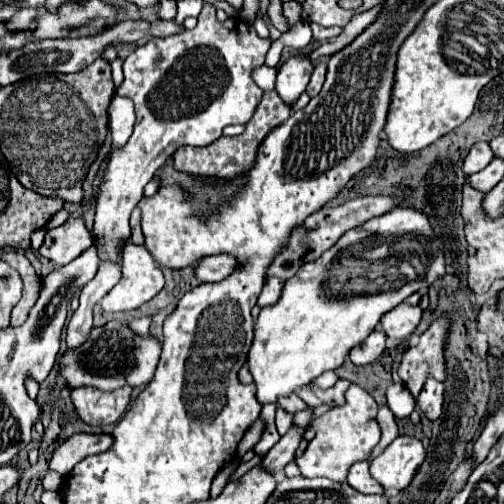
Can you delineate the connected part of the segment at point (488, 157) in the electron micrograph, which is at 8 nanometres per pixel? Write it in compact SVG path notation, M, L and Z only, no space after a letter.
M477 142L477 144L473 144L471 152L467 154L465 164L463 164L463 170L465 170L465 174L479 172L479 170L483 170L491 160L493 160L493 150L491 150L489 142Z

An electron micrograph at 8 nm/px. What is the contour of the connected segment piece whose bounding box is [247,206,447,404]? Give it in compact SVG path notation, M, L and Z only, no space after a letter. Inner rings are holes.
M399 206L353 230L347 230L339 242L325 250L317 260L301 266L301 270L285 282L279 302L263 308L255 322L255 340L249 350L247 364L257 386L257 400L261 404L277 402L279 396L289 396L295 388L309 384L323 372L337 370L349 350L365 340L385 312L405 302L405 298L413 292L429 288L437 278L447 274L445 250L441 248L443 246L425 214L411 206ZM353 288L379 288L379 292L351 294L355 292Z

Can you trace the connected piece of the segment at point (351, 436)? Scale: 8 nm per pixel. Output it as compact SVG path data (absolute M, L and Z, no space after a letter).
M351 384L345 392L345 404L337 406L313 422L307 430L301 446L297 448L295 462L303 478L329 478L335 482L347 482L347 472L353 462L369 460L371 450L379 444L381 430L377 424L377 402L361 388Z

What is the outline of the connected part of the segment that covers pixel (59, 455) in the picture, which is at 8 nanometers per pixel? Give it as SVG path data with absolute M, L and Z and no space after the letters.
M73 434L69 440L65 440L55 452L49 462L49 470L67 476L69 470L83 458L91 454L99 454L111 446L111 436L109 434Z

